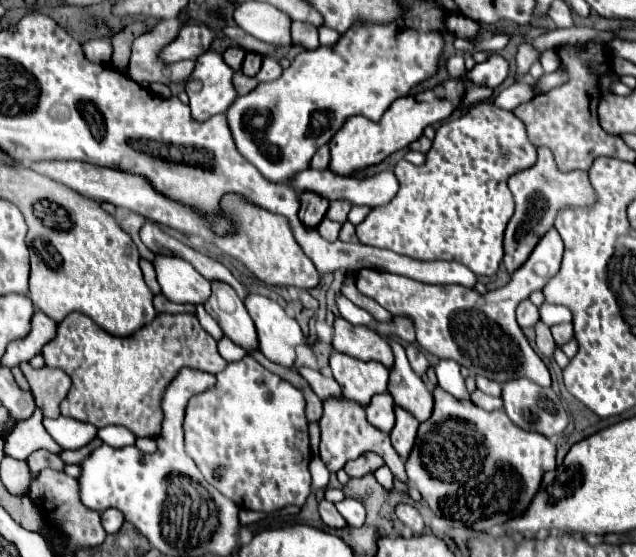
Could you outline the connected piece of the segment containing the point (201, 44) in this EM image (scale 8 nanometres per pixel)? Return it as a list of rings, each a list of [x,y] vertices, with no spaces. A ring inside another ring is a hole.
[[[186,25],[180,29],[180,35],[162,49],[160,57],[166,63],[184,61],[184,59],[196,61],[198,55],[202,55],[204,51],[210,49],[216,35],[218,33],[214,33],[206,25]]]

